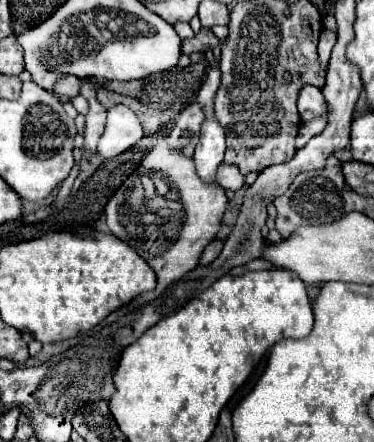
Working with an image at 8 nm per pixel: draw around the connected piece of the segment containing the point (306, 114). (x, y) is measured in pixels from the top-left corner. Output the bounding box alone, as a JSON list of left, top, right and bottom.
[297,84,327,120]

